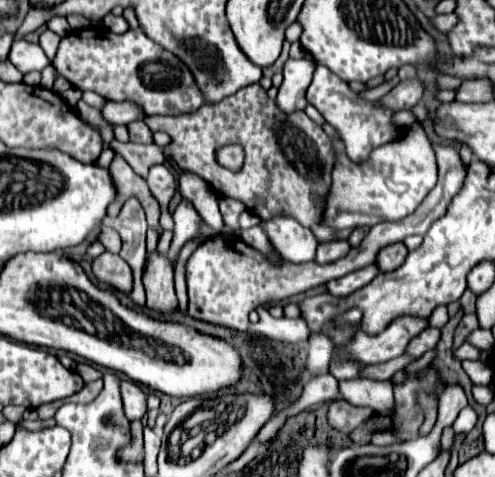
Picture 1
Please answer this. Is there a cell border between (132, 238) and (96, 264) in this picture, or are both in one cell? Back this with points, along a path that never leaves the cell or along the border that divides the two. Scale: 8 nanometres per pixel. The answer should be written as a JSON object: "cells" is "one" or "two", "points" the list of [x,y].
{"cells":"two","points":[[119,254],[125,261],[127,261],[127,263],[131,266],[131,269],[133,270],[134,285],[133,290],[129,295]]}

